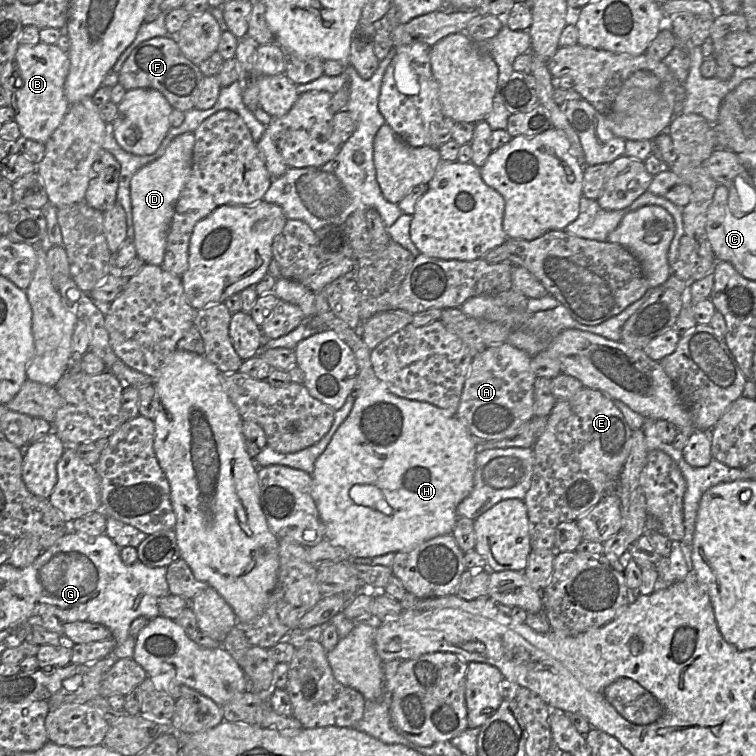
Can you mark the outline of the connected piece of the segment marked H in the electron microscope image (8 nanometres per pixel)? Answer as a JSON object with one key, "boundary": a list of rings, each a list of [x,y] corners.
{"boundary":[[[282,276],[276,279],[272,292],[278,297],[279,301],[283,300],[299,306],[306,318],[320,319],[322,328],[326,327],[333,330],[351,348],[357,361],[358,379],[361,380],[360,393],[355,398],[353,408],[348,417],[338,427],[325,450],[316,459],[314,470],[311,475],[311,494],[325,526],[325,539],[329,540],[329,542],[334,545],[344,548],[351,558],[374,558],[387,553],[407,552],[435,537],[448,534],[451,535],[458,520],[457,507],[471,493],[474,486],[475,461],[477,451],[479,450],[473,436],[470,434],[465,424],[457,415],[447,414],[443,409],[431,403],[402,398],[391,393],[387,386],[375,375],[370,357],[371,350],[357,334],[357,329],[354,330],[350,328],[343,320],[335,316],[331,310],[317,314],[315,293],[303,283],[289,280]]]}

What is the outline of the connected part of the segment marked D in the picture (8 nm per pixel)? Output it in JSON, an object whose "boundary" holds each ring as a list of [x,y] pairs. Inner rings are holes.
{"boundary":[[[192,132],[175,137],[160,158],[142,167],[132,177],[130,191],[134,243],[137,256],[146,264],[163,264],[175,205],[191,174],[194,144]]]}

